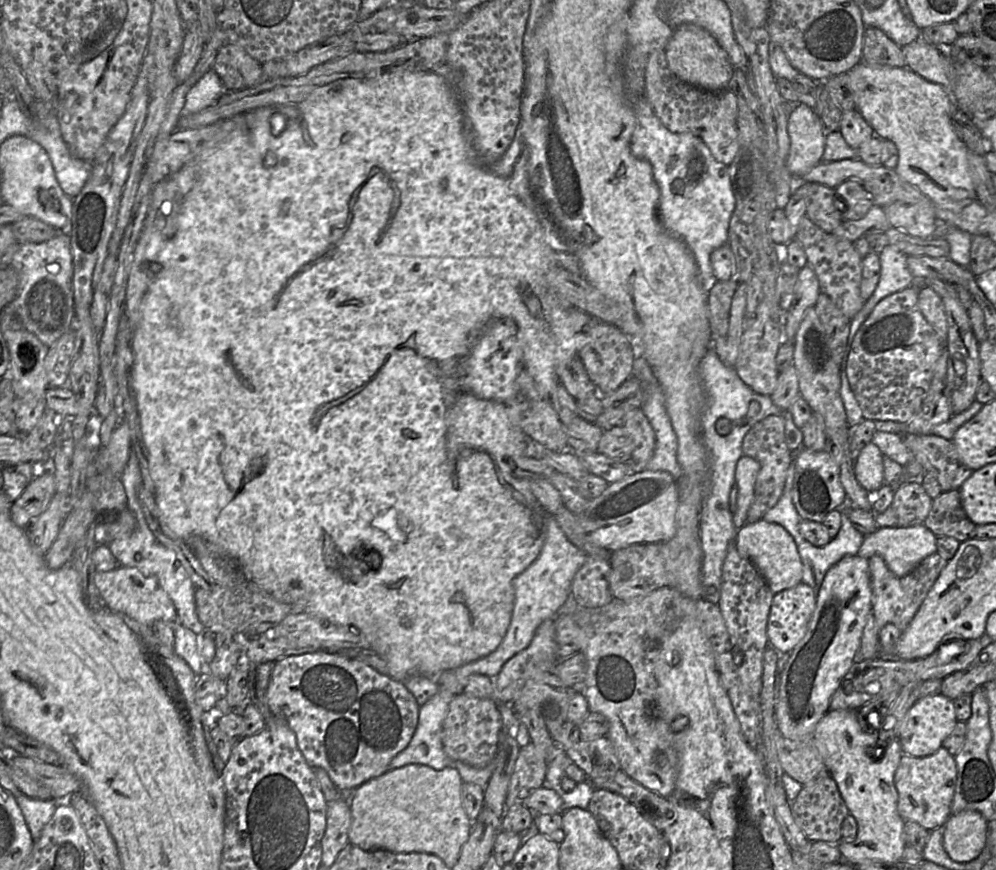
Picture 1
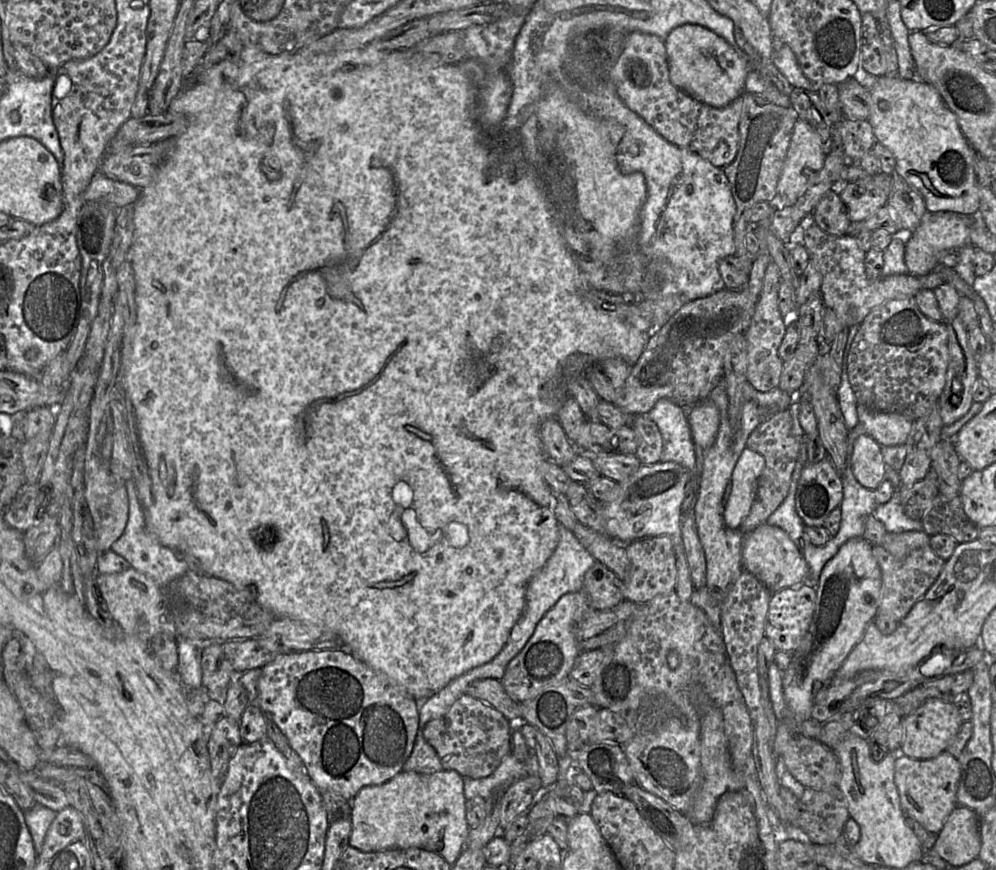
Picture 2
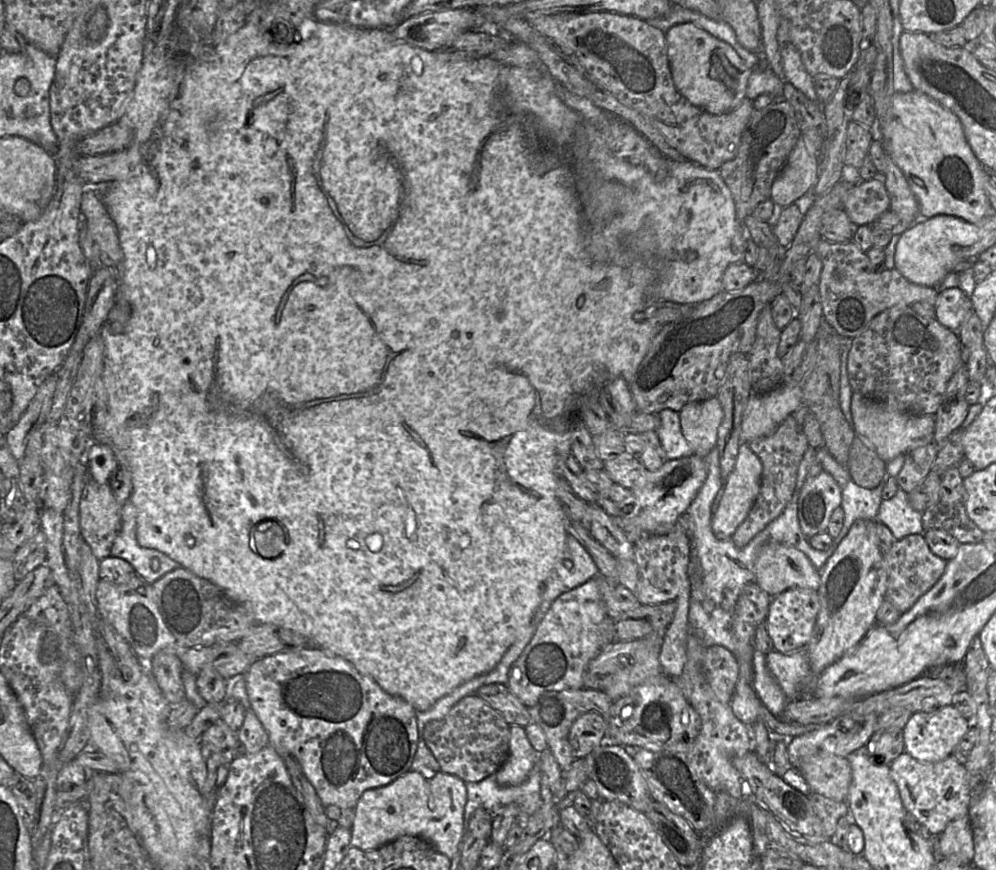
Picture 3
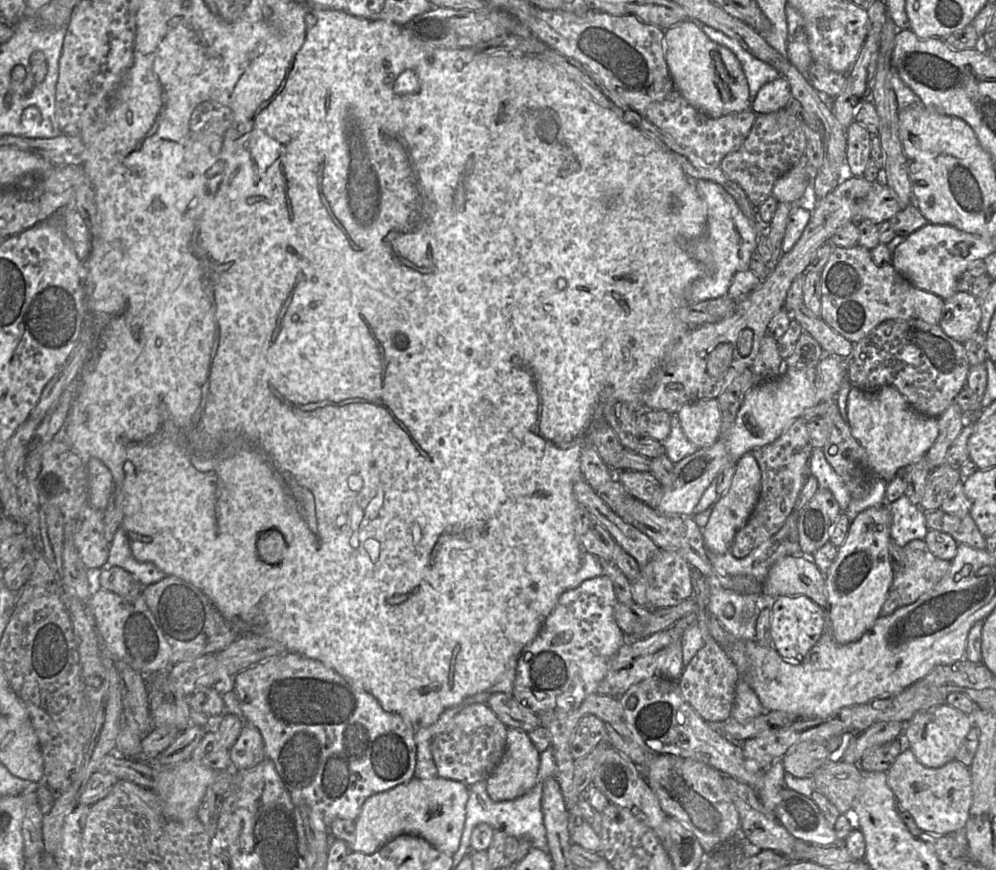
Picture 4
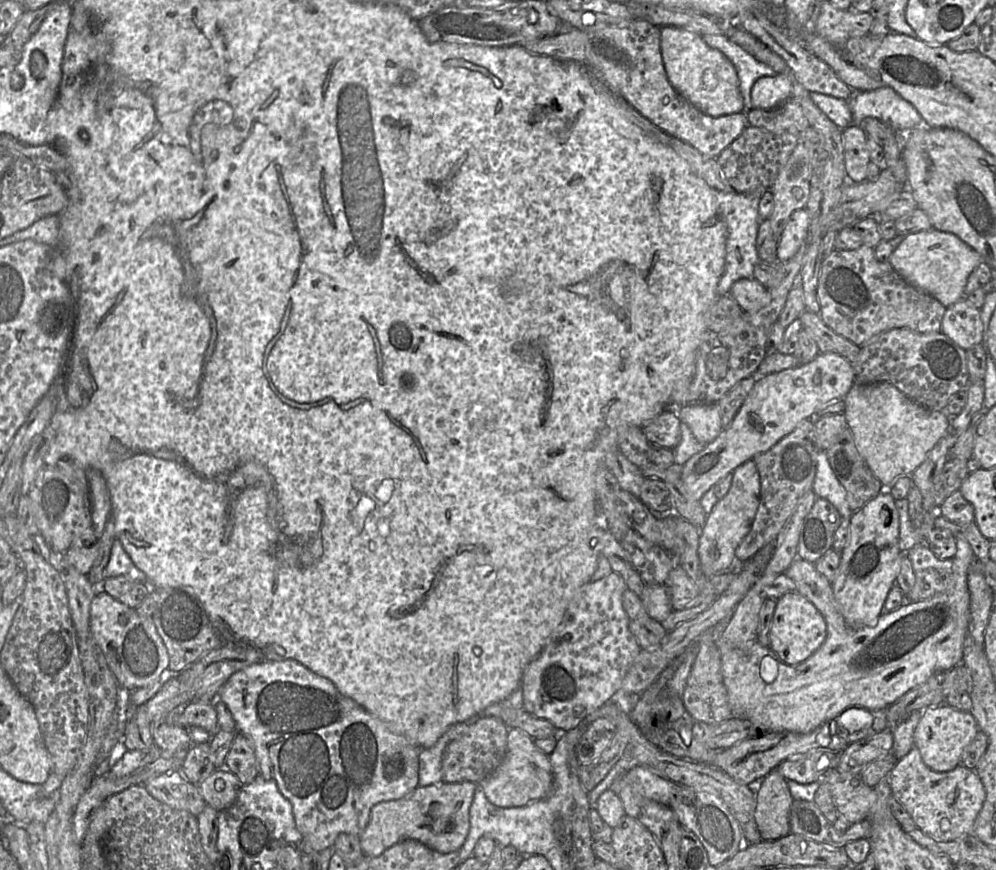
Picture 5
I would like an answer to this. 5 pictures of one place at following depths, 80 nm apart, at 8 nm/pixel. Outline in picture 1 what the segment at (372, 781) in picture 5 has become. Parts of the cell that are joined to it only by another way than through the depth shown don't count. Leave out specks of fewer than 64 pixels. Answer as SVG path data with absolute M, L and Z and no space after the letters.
M324 650L277 660L266 689L266 699L273 715L284 718L295 733L307 763L313 768L324 769L348 798L357 787L388 771L392 759L408 746L419 719L420 706L404 682L378 672L363 661Z

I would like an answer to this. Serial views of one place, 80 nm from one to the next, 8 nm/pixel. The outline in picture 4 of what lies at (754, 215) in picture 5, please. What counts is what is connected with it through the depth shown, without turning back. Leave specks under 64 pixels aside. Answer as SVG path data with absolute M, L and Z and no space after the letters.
M694 179L693 182L708 210L705 234L689 245L690 256L705 267L705 273L694 280L687 290L688 302L698 303L727 295L734 274L749 269L751 255L757 246L757 234L735 199L722 186L702 179Z

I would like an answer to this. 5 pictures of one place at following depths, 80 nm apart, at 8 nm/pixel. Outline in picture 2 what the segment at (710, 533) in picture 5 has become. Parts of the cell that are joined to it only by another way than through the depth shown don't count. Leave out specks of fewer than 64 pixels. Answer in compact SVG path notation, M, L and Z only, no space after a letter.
M747 447L742 451L732 472L732 489L724 507L724 521L729 528L739 529L750 513L764 467L762 455Z

